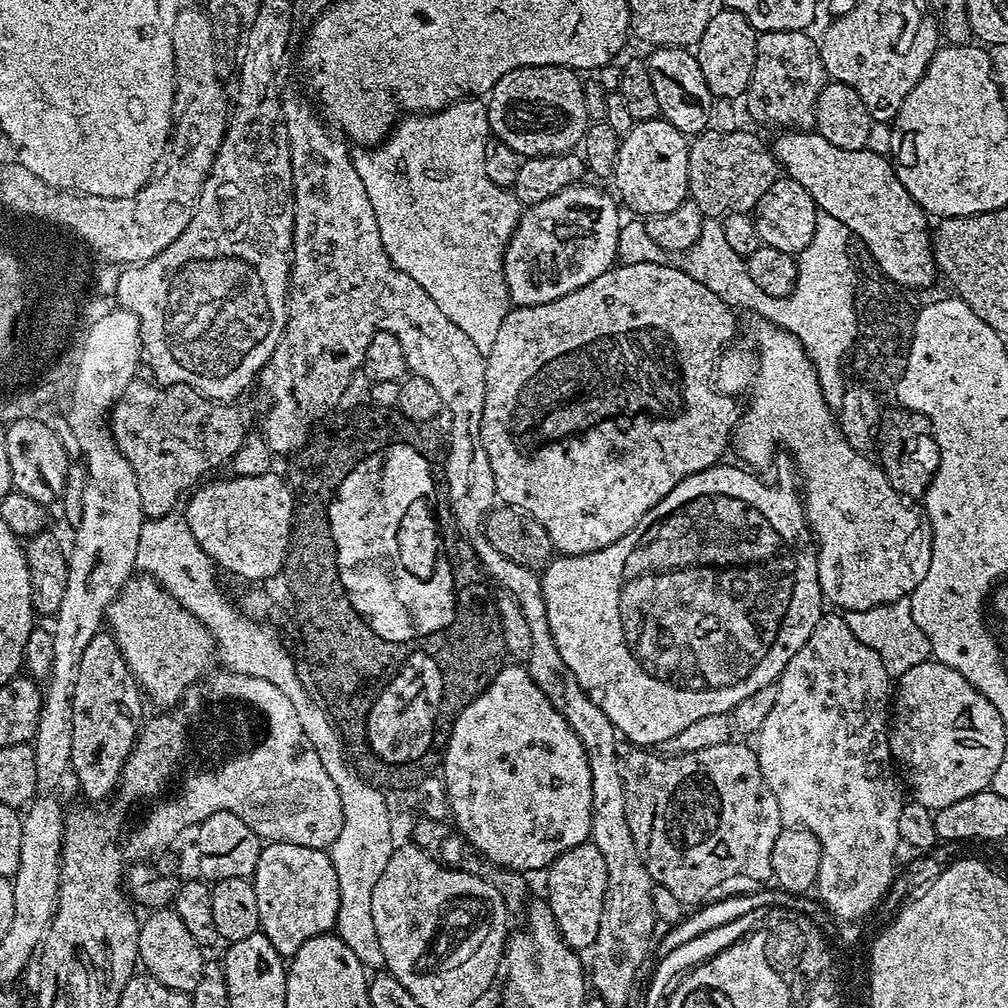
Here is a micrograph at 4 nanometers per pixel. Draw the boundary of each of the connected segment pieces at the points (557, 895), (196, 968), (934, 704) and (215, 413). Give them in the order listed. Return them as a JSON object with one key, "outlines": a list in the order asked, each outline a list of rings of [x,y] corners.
{"outlines":[[[[585,842],[566,850],[553,864],[546,869],[548,875],[548,896],[546,903],[552,912],[554,922],[562,934],[562,938],[572,948],[577,950],[591,949],[594,938],[598,938],[598,926],[602,922],[602,910],[604,909],[604,899],[606,898],[606,858],[602,858],[602,850],[594,846],[591,842]]],[[[171,907],[158,908],[147,913],[148,917],[143,917],[140,926],[140,937],[138,946],[140,947],[139,963],[146,967],[147,975],[153,976],[162,986],[170,986],[179,992],[189,994],[198,986],[200,975],[206,963],[205,953],[200,945],[190,938],[190,930],[182,926],[182,918]]],[[[931,658],[906,670],[894,684],[894,720],[900,723],[900,744],[904,747],[904,764],[916,795],[915,803],[933,810],[945,808],[950,802],[958,802],[958,798],[970,798],[970,794],[983,792],[991,785],[1006,750],[1006,733],[992,703],[958,670],[950,670],[950,666],[937,664]]],[[[136,378],[126,386],[125,392],[117,398],[116,403],[113,405],[110,413],[110,427],[112,432],[112,438],[118,438],[117,444],[122,444],[123,448],[132,448],[136,454],[142,452],[142,456],[125,456],[126,461],[133,468],[134,476],[137,478],[137,490],[141,494],[141,506],[145,517],[151,518],[153,516],[166,516],[173,511],[172,508],[176,503],[183,501],[185,497],[189,495],[205,479],[204,476],[207,472],[212,472],[215,468],[220,468],[227,465],[238,454],[238,450],[246,443],[246,436],[244,436],[244,420],[240,417],[240,412],[228,402],[217,402],[209,400],[207,396],[203,396],[198,390],[194,390],[190,386],[185,384],[165,384],[163,386],[149,382],[147,379],[141,380]]]]}

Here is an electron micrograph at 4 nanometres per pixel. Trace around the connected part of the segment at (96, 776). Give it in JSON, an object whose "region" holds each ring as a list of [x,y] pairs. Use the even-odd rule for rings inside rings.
{"region":[[[99,631],[83,651],[79,662],[78,684],[73,696],[73,750],[70,768],[72,772],[76,771],[76,780],[82,791],[89,792],[92,796],[104,796],[103,798],[115,791],[120,772],[136,745],[136,738],[142,727],[140,700],[142,701],[142,689],[136,683],[130,666],[126,666],[126,658],[116,644],[115,637],[111,631]]]}

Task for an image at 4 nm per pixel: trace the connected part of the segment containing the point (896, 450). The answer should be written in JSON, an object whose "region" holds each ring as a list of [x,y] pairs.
{"region":[[[893,406],[880,417],[880,428],[876,431],[875,451],[880,452],[878,463],[888,475],[890,486],[905,498],[923,497],[928,491],[928,481],[936,467],[938,453],[936,437],[932,435],[932,426],[928,420],[909,408]]]}

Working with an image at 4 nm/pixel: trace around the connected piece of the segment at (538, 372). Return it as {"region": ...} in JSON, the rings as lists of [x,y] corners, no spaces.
{"region":[[[621,263],[619,266],[609,268],[606,274],[594,278],[594,282],[586,282],[586,286],[582,286],[578,290],[574,290],[570,294],[558,298],[554,302],[535,304],[534,306],[516,306],[506,314],[502,326],[498,326],[498,338],[494,338],[494,342],[486,352],[486,406],[482,410],[482,418],[480,419],[480,441],[484,447],[486,458],[490,462],[490,470],[494,470],[497,497],[507,507],[519,508],[520,511],[525,512],[530,518],[537,520],[546,530],[546,534],[550,534],[557,553],[566,556],[581,556],[587,552],[593,552],[599,548],[610,546],[614,542],[618,542],[618,538],[625,536],[639,522],[642,514],[646,514],[657,502],[662,498],[666,498],[666,494],[670,494],[670,490],[674,490],[674,486],[678,486],[678,482],[682,482],[682,478],[712,467],[713,464],[717,463],[723,457],[720,455],[723,454],[724,447],[727,444],[729,447],[730,437],[733,435],[738,423],[738,408],[736,412],[737,401],[733,397],[725,396],[723,392],[714,387],[712,371],[716,367],[718,354],[733,343],[732,335],[736,332],[736,316],[728,308],[731,308],[729,301],[722,299],[721,296],[714,294],[710,290],[706,290],[706,286],[702,286],[702,282],[690,278],[690,274],[686,274],[678,266],[673,266],[671,263],[666,265],[630,265]]]}

